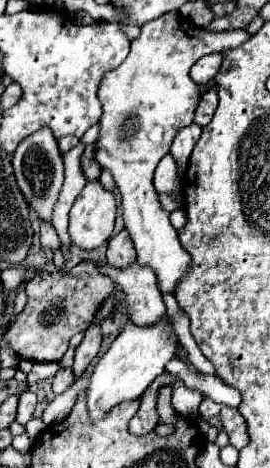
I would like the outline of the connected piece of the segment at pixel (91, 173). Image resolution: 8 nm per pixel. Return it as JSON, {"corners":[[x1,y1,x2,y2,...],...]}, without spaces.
{"corners":[[87,145,87,147,85,147,85,151,83,151,83,155,81,155,81,165,83,165,83,173,85,173,87,181,99,179,101,169,99,169,97,161,93,159,93,145]]}

